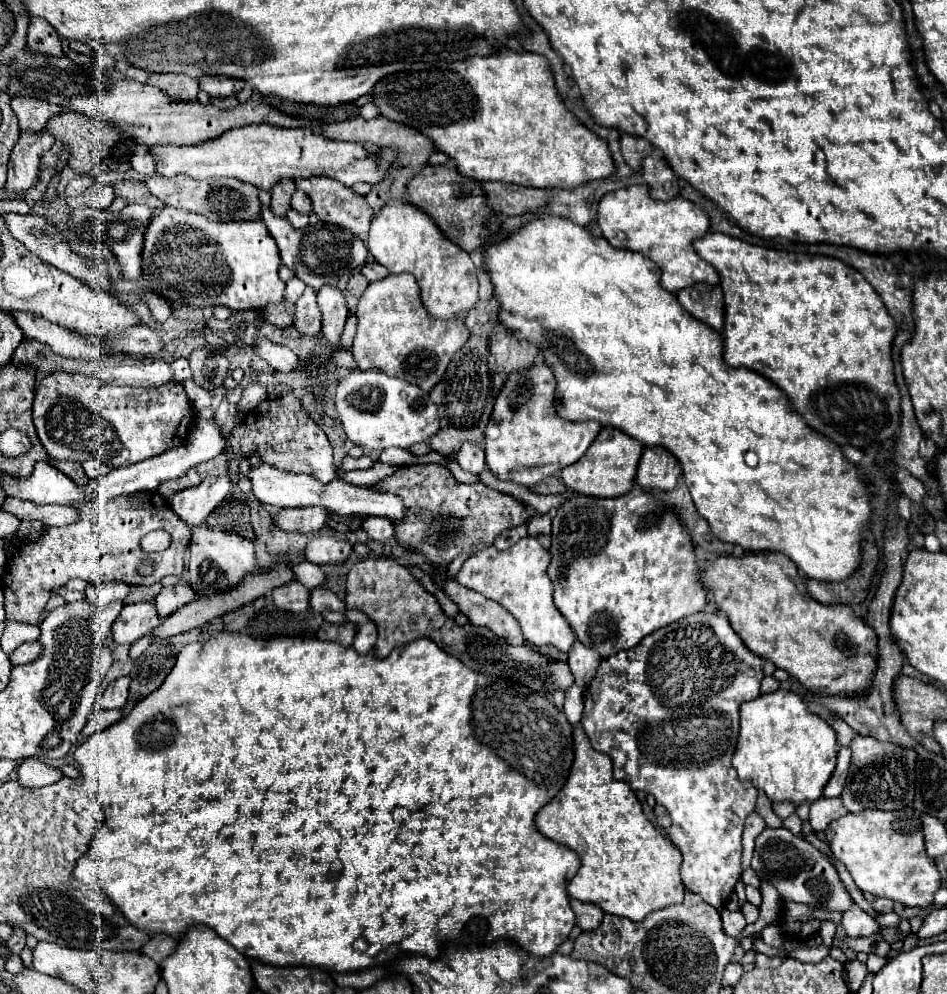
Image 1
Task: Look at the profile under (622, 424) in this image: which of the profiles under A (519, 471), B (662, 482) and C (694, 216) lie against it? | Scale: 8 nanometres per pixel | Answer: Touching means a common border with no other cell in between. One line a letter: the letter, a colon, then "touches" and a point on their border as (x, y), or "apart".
A: touches (558, 396)
B: touches (672, 454)
C: touches (631, 251)

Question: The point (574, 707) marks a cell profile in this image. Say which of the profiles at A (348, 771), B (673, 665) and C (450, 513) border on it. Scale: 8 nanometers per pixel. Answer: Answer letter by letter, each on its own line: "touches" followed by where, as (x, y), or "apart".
A: touches (567, 718)
B: touches (583, 706)
C: apart

